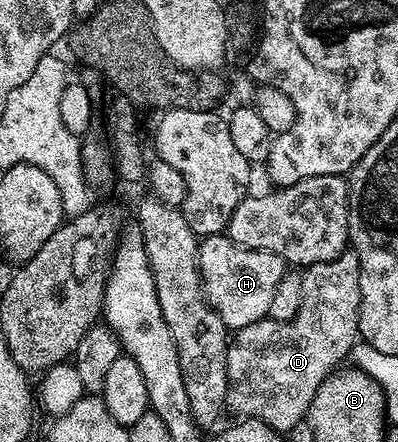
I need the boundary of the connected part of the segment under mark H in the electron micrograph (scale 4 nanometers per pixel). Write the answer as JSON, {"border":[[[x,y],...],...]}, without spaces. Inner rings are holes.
{"border":[[[225,233],[207,234],[198,247],[198,271],[202,274],[202,287],[210,306],[218,313],[220,320],[224,320],[227,328],[237,332],[269,315],[272,296],[276,296],[276,284],[280,284],[282,277],[287,274],[288,264],[267,250],[245,250],[226,237]]]}

